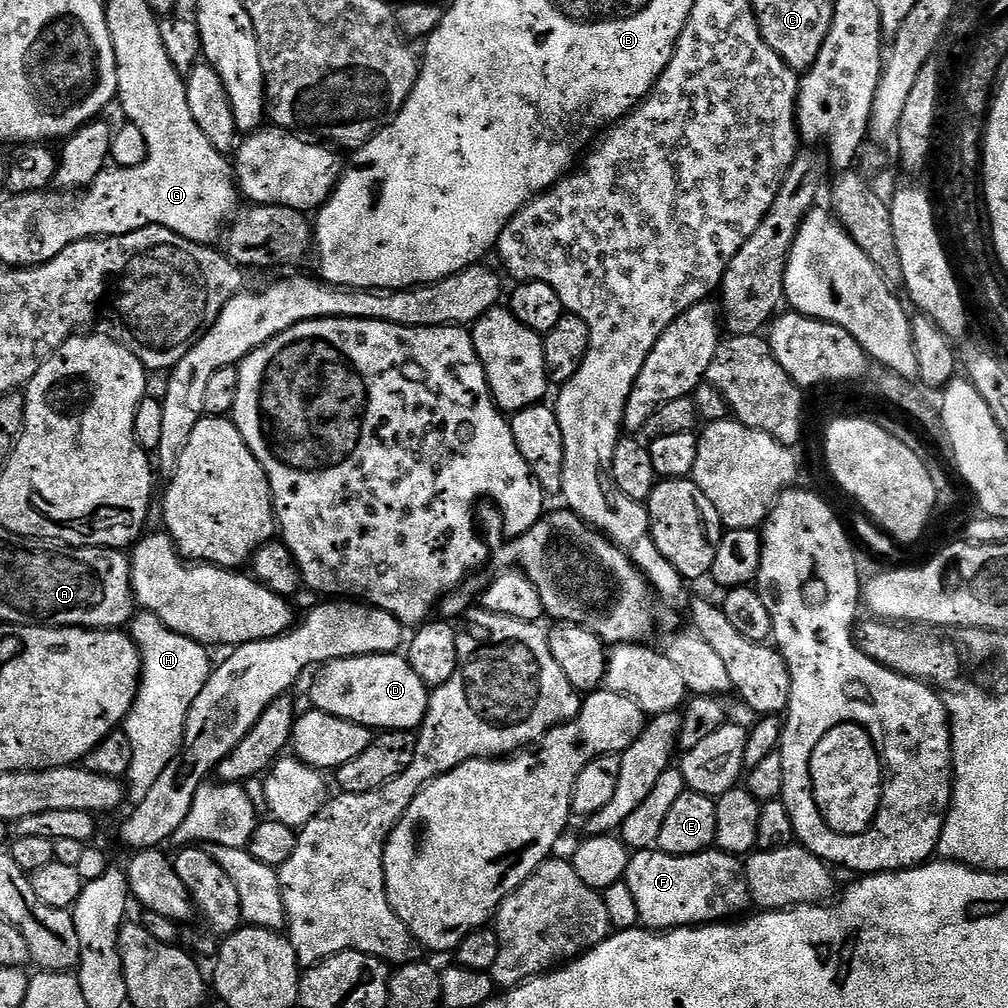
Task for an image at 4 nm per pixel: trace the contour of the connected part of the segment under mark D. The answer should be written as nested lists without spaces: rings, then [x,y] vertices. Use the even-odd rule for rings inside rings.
[[[373,654],[371,656],[347,656],[345,660],[330,660],[327,664],[319,669],[320,672],[316,676],[316,681],[312,684],[310,695],[312,698],[313,709],[317,712],[325,712],[326,714],[334,714],[338,718],[346,718],[355,724],[361,724],[373,730],[416,730],[424,723],[424,718],[428,714],[428,702],[430,699],[430,689],[428,685],[422,682],[422,678],[408,664],[407,659],[400,654]]]

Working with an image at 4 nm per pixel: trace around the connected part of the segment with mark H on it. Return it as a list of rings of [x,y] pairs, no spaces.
[[[141,611],[139,616],[131,621],[130,635],[140,649],[140,691],[136,693],[136,704],[128,711],[122,725],[123,732],[134,746],[132,769],[126,777],[126,796],[133,805],[140,804],[142,798],[150,794],[154,782],[158,782],[166,766],[174,762],[183,748],[184,727],[194,706],[194,698],[202,694],[202,686],[206,686],[212,677],[214,667],[214,660],[208,657],[209,649],[205,645],[170,630],[152,612]]]

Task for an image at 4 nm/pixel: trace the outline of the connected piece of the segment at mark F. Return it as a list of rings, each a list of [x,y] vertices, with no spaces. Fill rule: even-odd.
[[[640,850],[628,863],[626,879],[638,901],[640,924],[648,930],[691,928],[724,922],[747,913],[752,904],[752,891],[744,873],[744,864],[737,857],[719,850],[699,852],[693,856]]]

